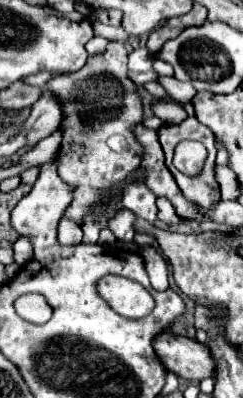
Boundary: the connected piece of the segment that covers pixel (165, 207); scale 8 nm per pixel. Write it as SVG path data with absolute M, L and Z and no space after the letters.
M157 198L157 208L159 208L157 218L159 218L163 224L167 224L167 226L179 226L179 224L181 224L179 216L175 214L175 208L171 206L171 202L169 202L167 198Z

